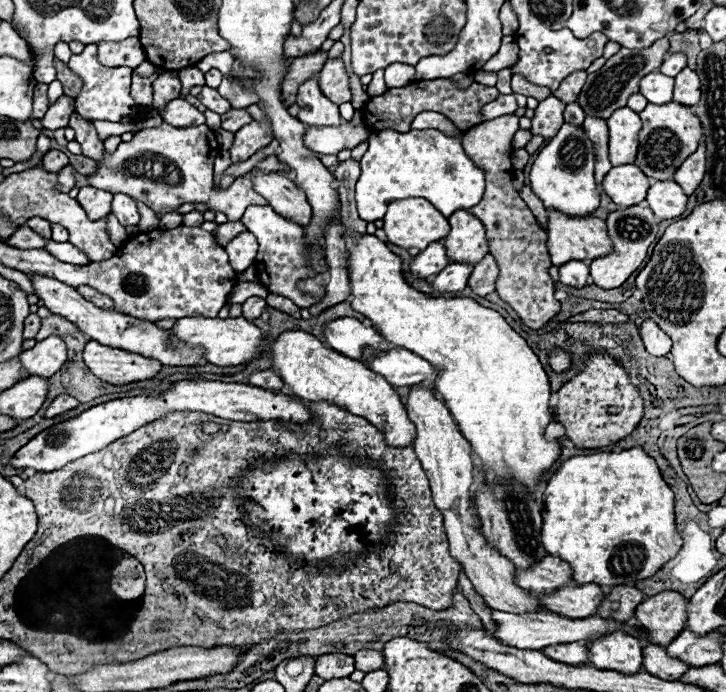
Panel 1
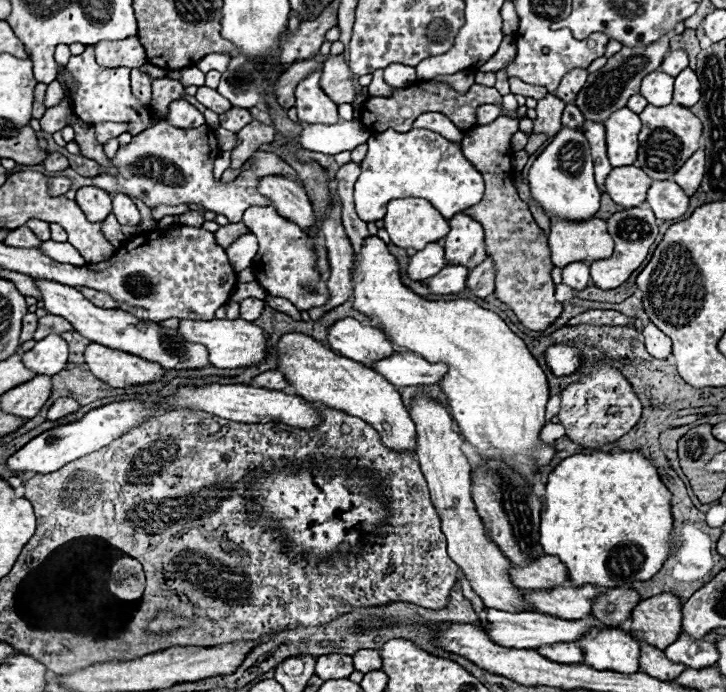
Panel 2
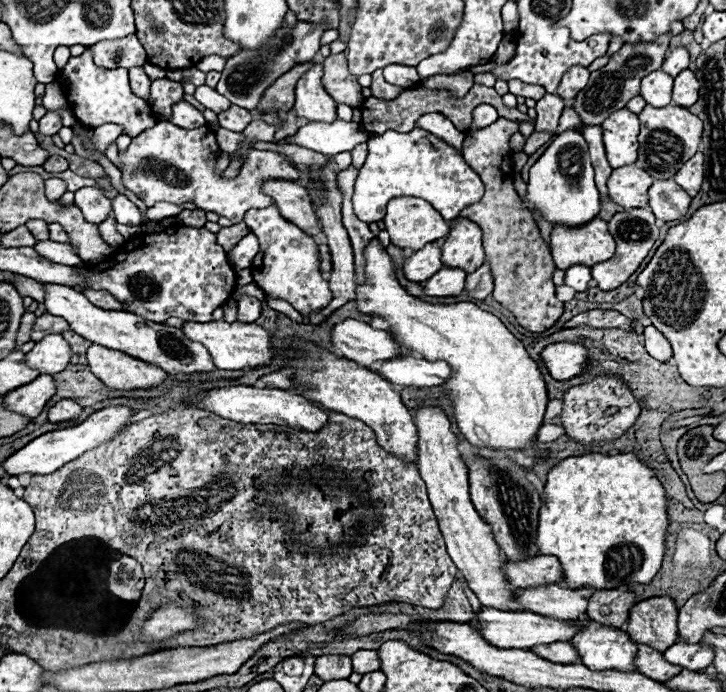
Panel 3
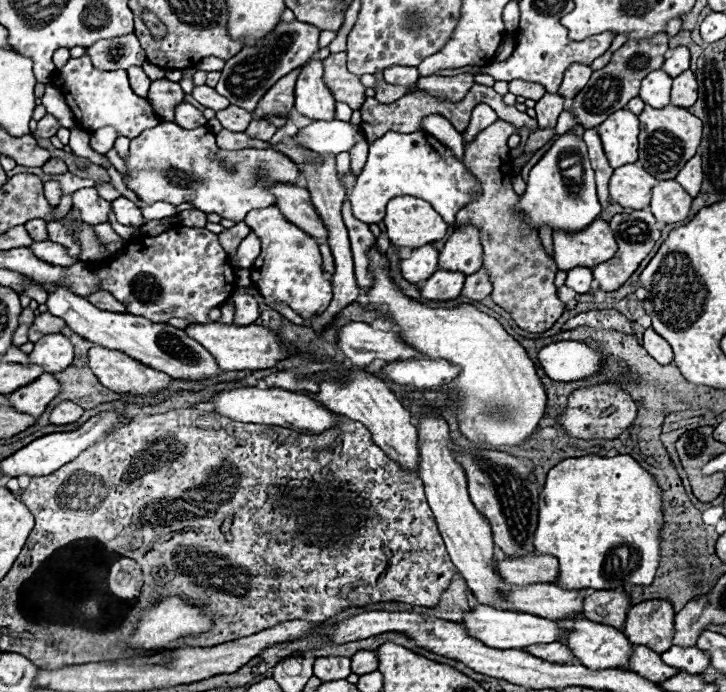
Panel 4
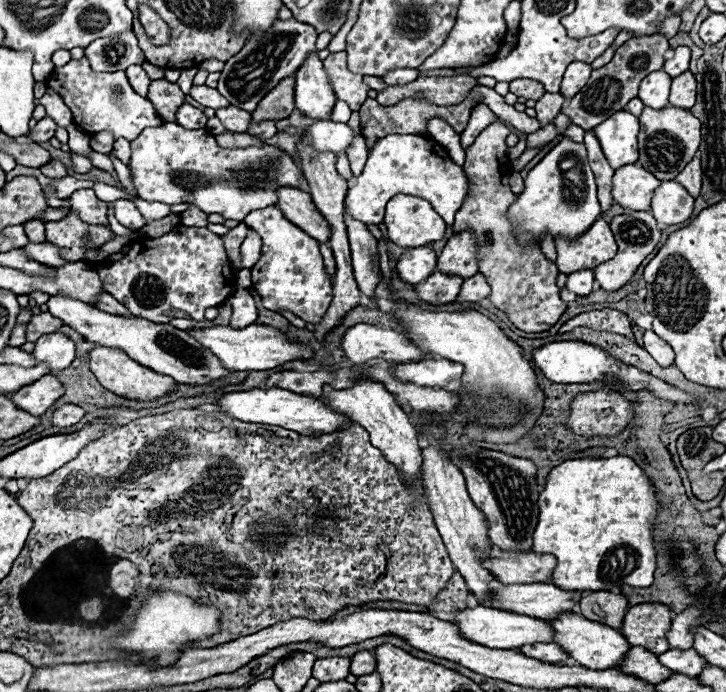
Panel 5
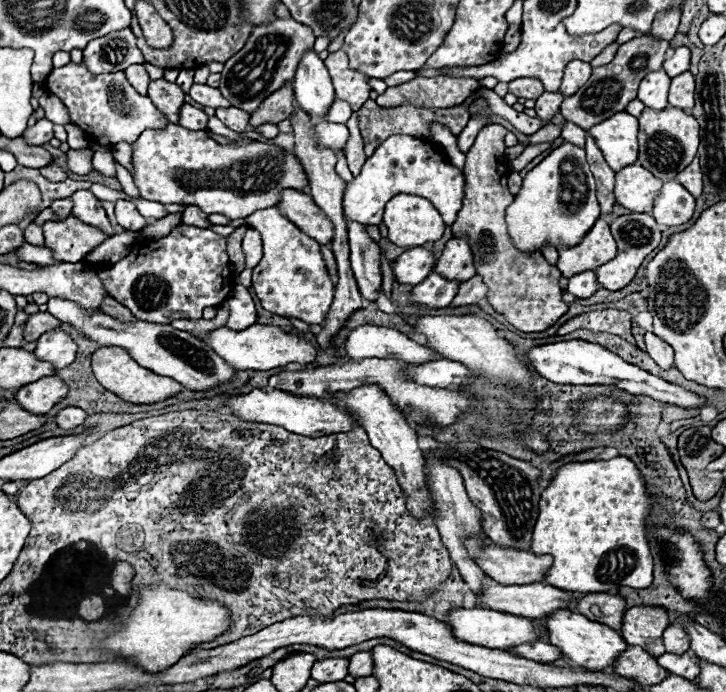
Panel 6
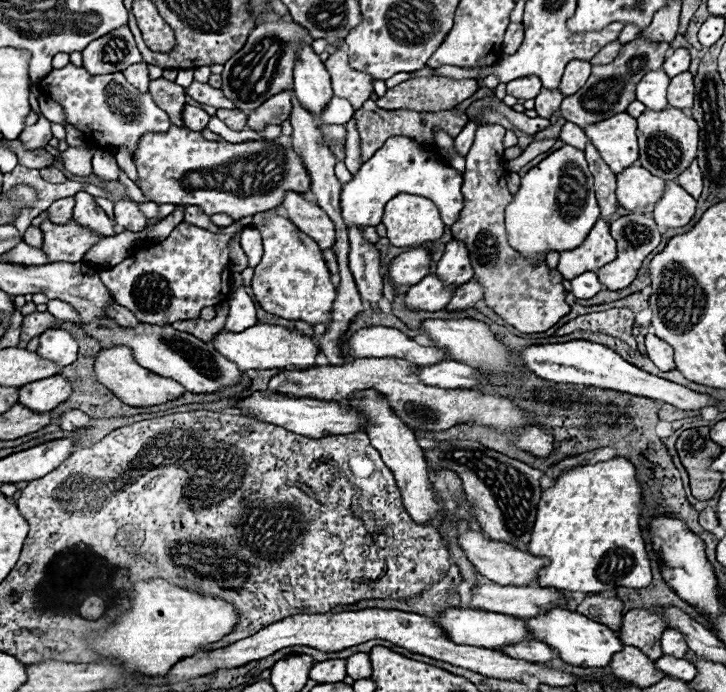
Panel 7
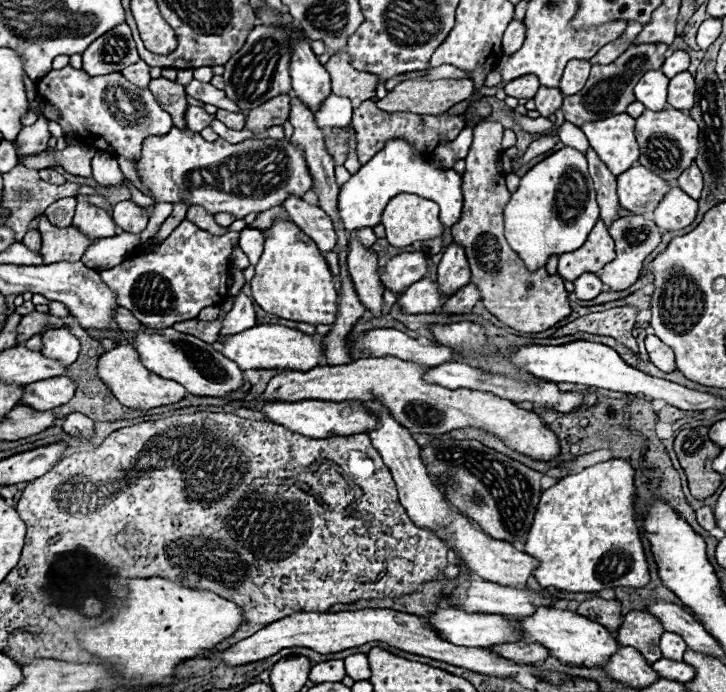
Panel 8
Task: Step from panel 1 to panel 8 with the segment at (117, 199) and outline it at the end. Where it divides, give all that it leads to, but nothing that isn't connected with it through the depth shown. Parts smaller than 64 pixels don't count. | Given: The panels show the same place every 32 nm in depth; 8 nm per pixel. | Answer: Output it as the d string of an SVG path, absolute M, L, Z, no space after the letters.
M132 200L118 202L114 206L114 214L112 216L114 216L116 226L120 226L124 232L130 232L130 234L140 234L148 226L146 210L140 208L138 204L134 204Z

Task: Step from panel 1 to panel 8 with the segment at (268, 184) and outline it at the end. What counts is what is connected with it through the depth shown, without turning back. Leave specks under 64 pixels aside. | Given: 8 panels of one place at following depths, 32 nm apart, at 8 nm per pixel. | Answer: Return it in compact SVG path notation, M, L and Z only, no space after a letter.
M288 198L284 200L284 210L290 214L292 222L306 232L316 246L320 248L322 254L332 252L336 246L336 232L332 226L332 220L328 218L328 214L324 214L322 208L306 204L302 198Z

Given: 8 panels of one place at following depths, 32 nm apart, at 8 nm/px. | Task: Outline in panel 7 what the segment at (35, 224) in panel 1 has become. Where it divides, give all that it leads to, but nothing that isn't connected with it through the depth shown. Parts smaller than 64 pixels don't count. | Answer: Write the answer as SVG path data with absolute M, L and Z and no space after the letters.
M30 226L30 228L26 230L26 234L24 234L24 242L26 242L28 246L32 246L32 248L40 248L40 246L42 246L42 234L40 234L40 230L34 228L34 226Z

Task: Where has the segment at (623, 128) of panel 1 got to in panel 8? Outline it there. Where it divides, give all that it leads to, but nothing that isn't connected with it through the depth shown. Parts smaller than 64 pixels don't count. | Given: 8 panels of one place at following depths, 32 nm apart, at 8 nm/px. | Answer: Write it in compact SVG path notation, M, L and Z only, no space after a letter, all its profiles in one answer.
M616 114L596 122L578 126L600 160L614 176L628 170L638 160L638 144L634 138L634 120L628 114Z

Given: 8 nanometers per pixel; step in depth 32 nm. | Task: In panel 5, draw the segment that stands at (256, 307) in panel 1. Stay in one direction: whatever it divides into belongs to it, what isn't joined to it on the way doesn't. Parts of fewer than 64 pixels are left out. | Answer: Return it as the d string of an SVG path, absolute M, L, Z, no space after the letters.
M244 288L236 290L228 298L228 302L232 304L232 318L230 318L228 326L232 326L232 328L246 328L246 326L256 322L258 310L256 310L256 302L250 296L248 290L244 290Z

